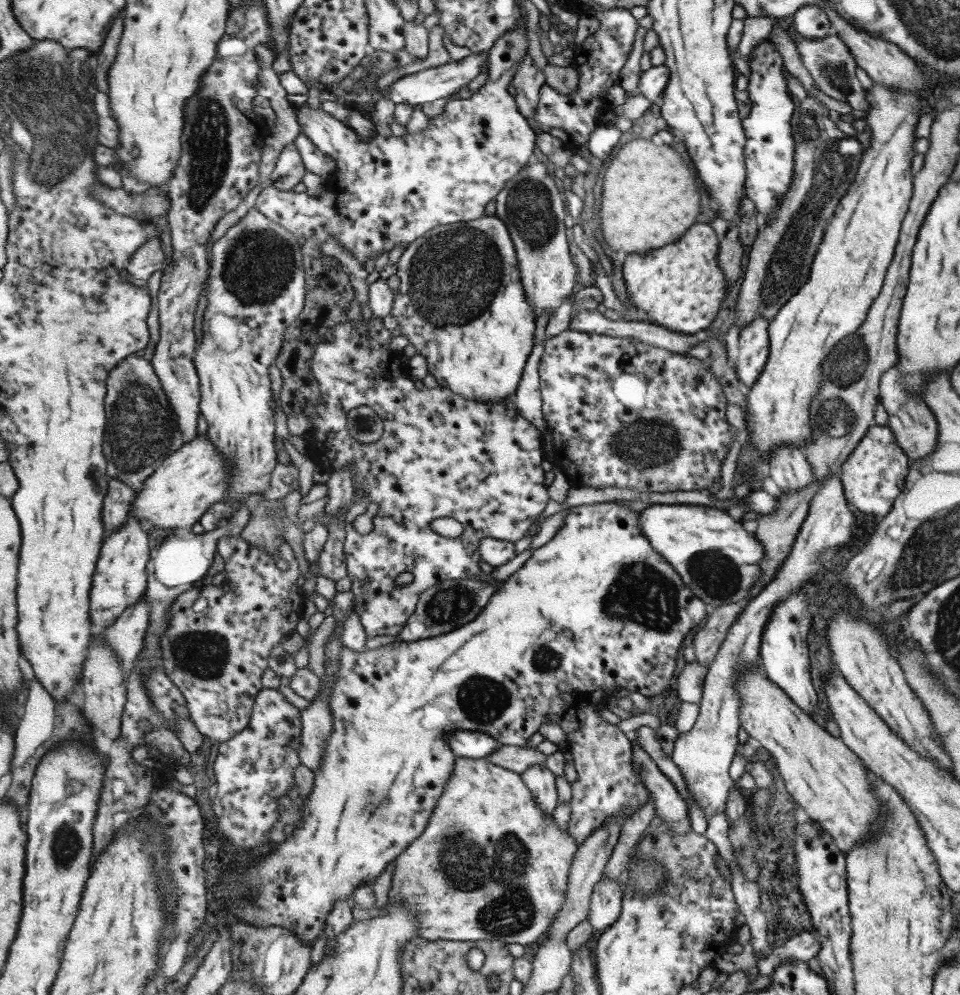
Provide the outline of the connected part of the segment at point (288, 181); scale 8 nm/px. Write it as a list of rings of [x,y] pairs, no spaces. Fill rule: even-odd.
[[[292,142],[280,154],[270,180],[273,187],[277,187],[281,191],[293,191],[297,184],[303,182],[303,177],[307,171],[309,170],[303,162],[297,145]]]

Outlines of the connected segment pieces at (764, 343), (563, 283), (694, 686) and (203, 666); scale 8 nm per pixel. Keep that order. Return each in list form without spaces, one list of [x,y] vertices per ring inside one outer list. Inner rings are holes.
[[[755,315],[739,332],[734,371],[744,391],[752,387],[768,357],[768,318]]]
[[[532,162],[524,167],[516,178],[507,183],[507,187],[496,198],[496,215],[508,225],[512,239],[516,243],[516,251],[520,263],[520,273],[528,295],[528,303],[532,305],[535,315],[550,314],[555,316],[557,310],[565,304],[565,299],[572,294],[575,286],[575,266],[571,262],[567,240],[565,240],[566,208],[563,196],[551,178],[547,166],[543,162]]]
[[[697,661],[686,663],[681,673],[677,675],[676,679],[673,679],[674,697],[681,702],[698,705],[702,691],[701,685],[705,676],[706,668],[697,664]]]
[[[241,536],[224,537],[221,538],[218,544],[218,553],[223,556],[226,562],[226,575],[225,579],[220,585],[208,585],[199,588],[192,588],[190,591],[180,593],[173,603],[172,607],[172,622],[167,627],[166,632],[160,642],[162,649],[162,660],[165,672],[169,674],[171,680],[181,689],[185,698],[188,700],[188,707],[192,721],[197,725],[197,728],[213,742],[219,741],[220,743],[232,739],[234,736],[245,731],[249,726],[254,711],[254,704],[256,703],[257,695],[268,684],[264,681],[265,672],[268,671],[269,657],[273,654],[273,649],[278,644],[285,644],[285,640],[289,640],[289,636],[297,636],[297,625],[301,620],[305,620],[305,604],[309,604],[311,596],[309,592],[305,592],[305,588],[299,584],[299,578],[305,576],[305,572],[301,572],[301,560],[295,558],[293,548],[287,543],[283,543],[276,554],[264,550],[264,548],[253,548],[252,544],[245,541]]]

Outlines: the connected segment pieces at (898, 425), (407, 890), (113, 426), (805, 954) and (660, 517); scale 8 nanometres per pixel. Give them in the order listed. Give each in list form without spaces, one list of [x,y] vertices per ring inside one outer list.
[[[894,366],[887,369],[879,379],[877,388],[878,404],[885,410],[888,417],[887,427],[894,435],[899,449],[905,455],[909,465],[921,461],[935,449],[937,442],[937,424],[933,414],[927,409],[919,394],[905,391],[898,383],[898,372]]]
[[[456,757],[454,771],[445,787],[445,792],[440,796],[440,802],[432,814],[426,831],[408,846],[394,861],[395,872],[392,877],[392,887],[388,892],[388,899],[391,901],[405,900],[405,904],[415,906],[417,914],[421,916],[421,938],[429,941],[453,940],[460,942],[477,941],[500,941],[507,944],[519,944],[529,946],[541,944],[547,938],[547,932],[551,930],[553,921],[557,918],[559,910],[565,906],[568,894],[568,876],[572,868],[571,862],[578,850],[576,839],[571,833],[559,828],[552,816],[544,813],[544,809],[536,803],[532,789],[525,784],[520,773],[512,769],[489,762],[480,758]]]
[[[136,353],[114,368],[108,378],[107,412],[108,429],[105,438],[105,457],[108,458],[110,478],[122,480],[131,488],[140,491],[147,480],[185,444],[177,412],[169,403],[164,385],[156,368]]]
[[[801,931],[782,946],[774,948],[763,960],[756,961],[757,974],[769,976],[775,967],[785,961],[807,962],[819,952],[817,942],[818,938],[812,932]]]
[[[650,504],[638,512],[638,519],[641,535],[647,539],[650,547],[673,567],[683,584],[702,600],[708,609],[744,599],[751,585],[760,579],[762,546],[755,534],[747,535],[742,528],[742,522],[733,520],[726,510],[694,504]]]

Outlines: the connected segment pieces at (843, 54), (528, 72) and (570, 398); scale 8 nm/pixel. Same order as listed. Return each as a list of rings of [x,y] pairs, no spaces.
[[[829,33],[825,38],[811,39],[798,37],[793,40],[799,60],[808,70],[815,86],[823,95],[830,96],[848,104],[853,110],[864,112],[870,109],[870,104],[865,100],[865,91],[855,77],[856,62],[853,61],[848,48],[842,43],[839,36]]]
[[[527,54],[513,77],[513,86],[516,90],[517,104],[520,107],[520,111],[526,117],[529,117],[529,122],[537,130],[538,122],[536,122],[534,114],[540,101],[540,90],[543,84],[546,84],[545,74],[539,70],[539,66],[533,60],[533,56]]]
[[[565,329],[545,342],[545,352],[540,366],[540,388],[543,412],[553,431],[553,454],[555,464],[563,471],[570,487],[588,486],[593,488],[632,488],[641,493],[673,492],[674,490],[709,490],[714,480],[720,478],[723,459],[732,442],[729,424],[725,418],[727,402],[721,392],[721,385],[715,375],[706,369],[703,361],[687,355],[673,354],[668,350],[643,344],[634,338],[605,336]]]

